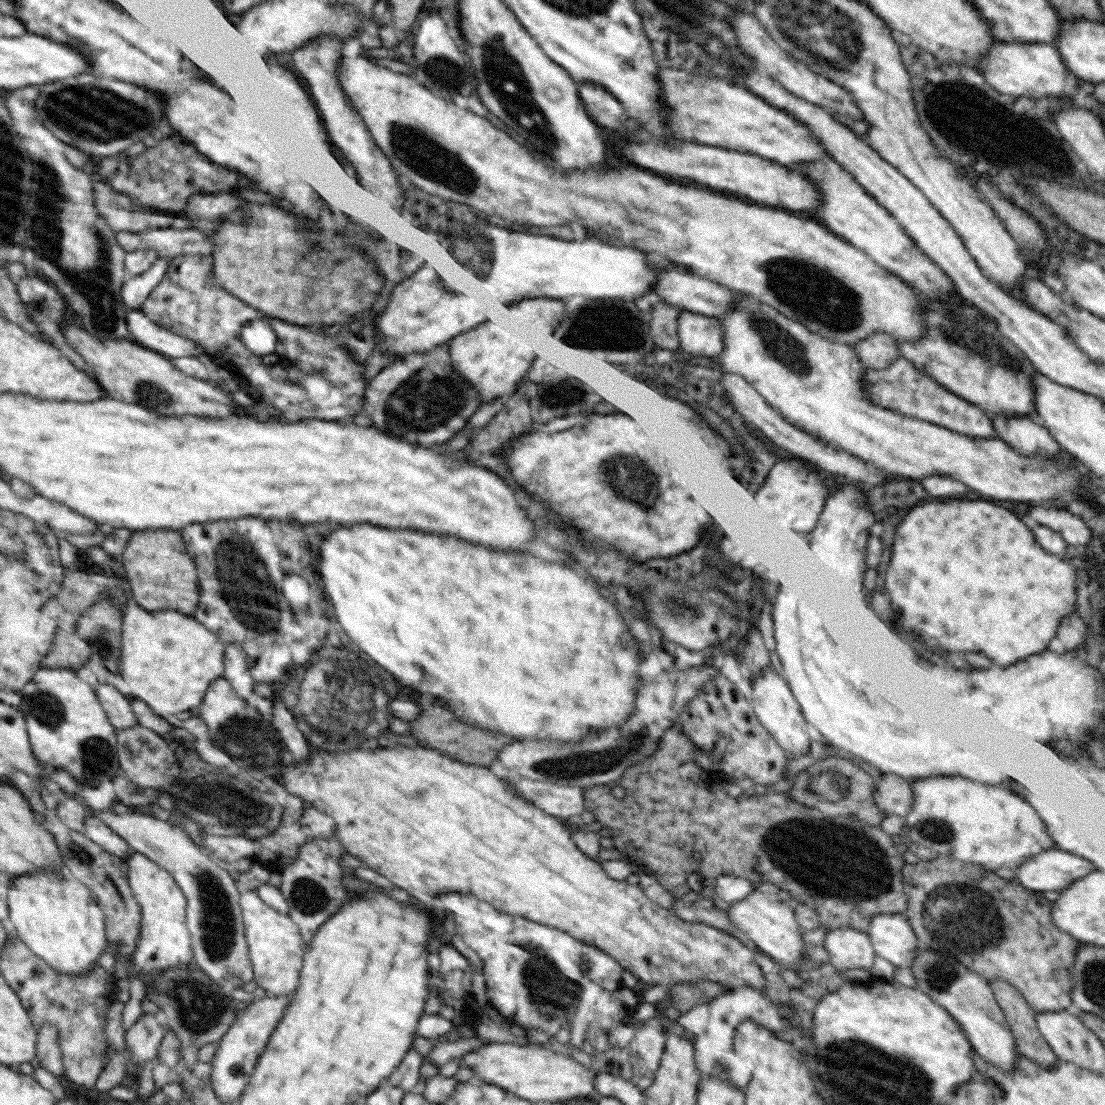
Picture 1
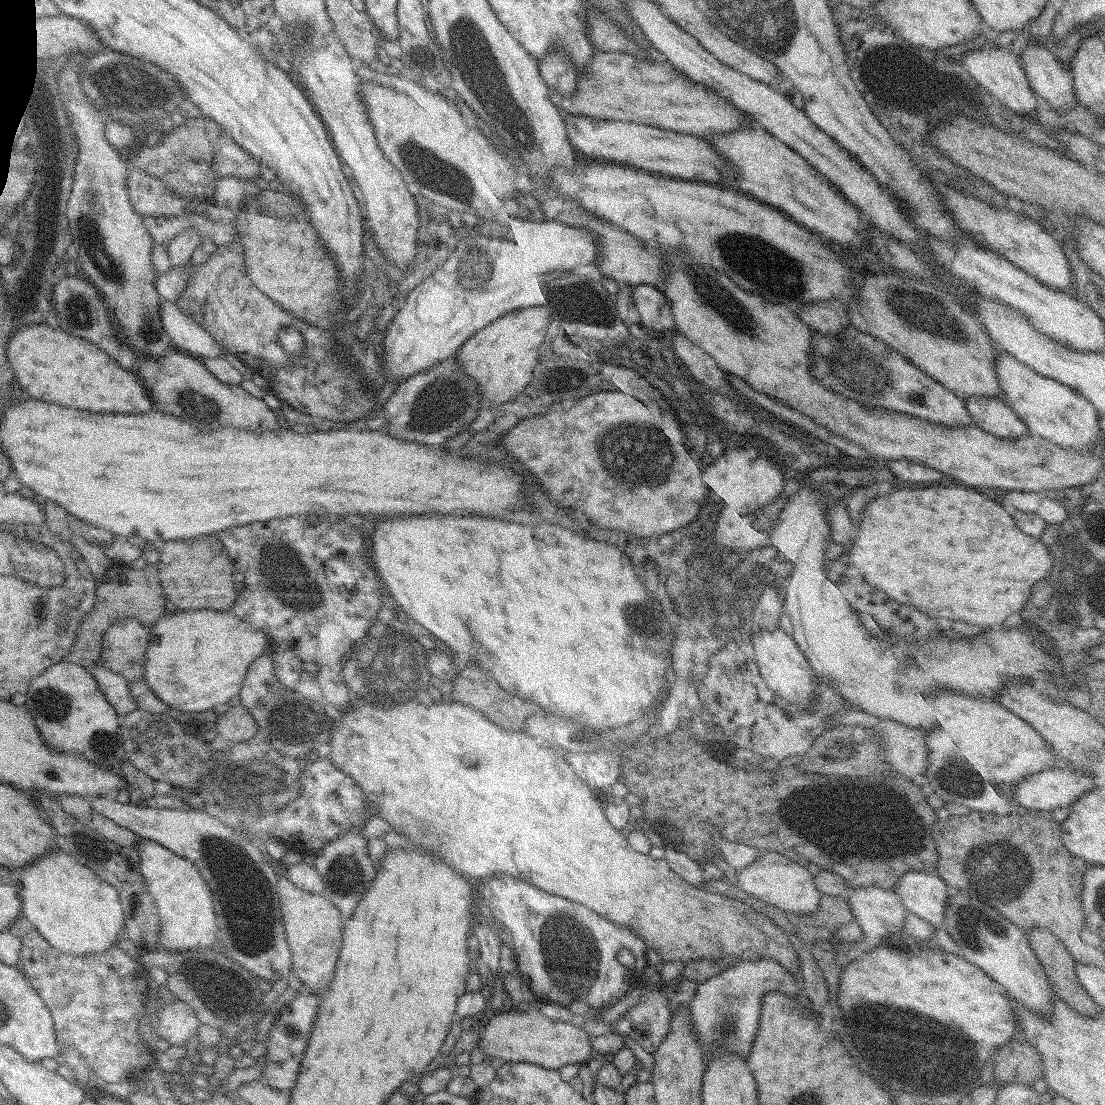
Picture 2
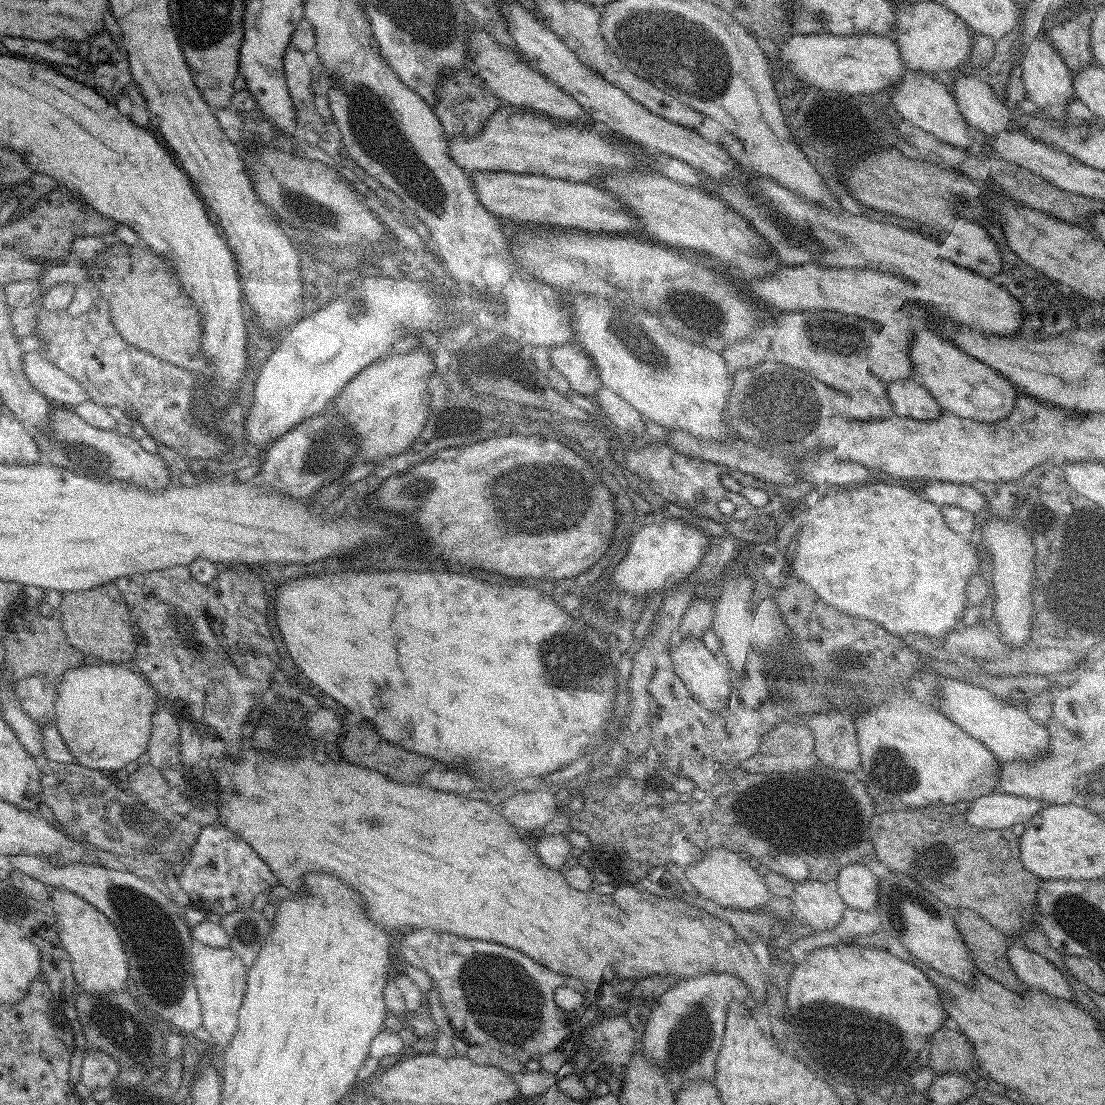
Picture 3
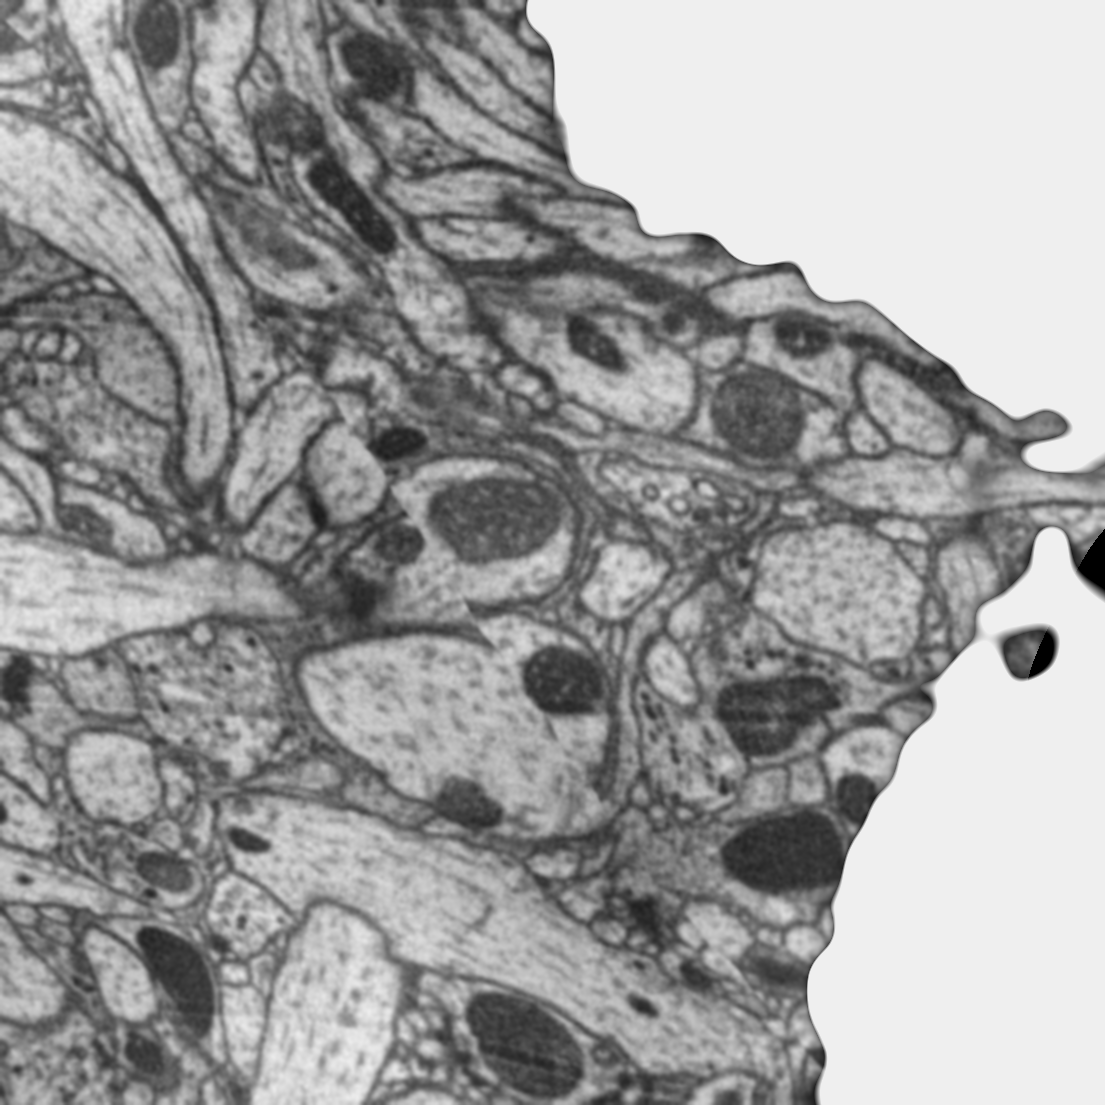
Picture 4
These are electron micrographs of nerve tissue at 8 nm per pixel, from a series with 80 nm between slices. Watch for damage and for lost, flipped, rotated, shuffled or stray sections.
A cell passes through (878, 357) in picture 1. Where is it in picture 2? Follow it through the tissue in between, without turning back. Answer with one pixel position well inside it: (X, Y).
(828, 318)

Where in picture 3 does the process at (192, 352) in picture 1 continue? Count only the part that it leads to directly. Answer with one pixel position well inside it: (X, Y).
(53, 383)

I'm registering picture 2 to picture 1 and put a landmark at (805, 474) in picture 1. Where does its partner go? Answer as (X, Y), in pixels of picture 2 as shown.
(770, 447)

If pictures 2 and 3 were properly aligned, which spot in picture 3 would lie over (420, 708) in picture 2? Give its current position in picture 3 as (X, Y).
(318, 776)

